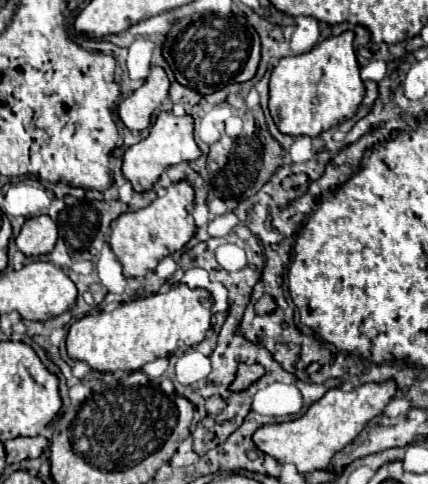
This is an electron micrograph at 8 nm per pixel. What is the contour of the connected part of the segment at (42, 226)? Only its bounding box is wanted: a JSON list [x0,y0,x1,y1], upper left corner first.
[15,215,57,257]

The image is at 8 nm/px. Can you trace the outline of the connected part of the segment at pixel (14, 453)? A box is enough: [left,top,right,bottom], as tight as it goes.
[5,437,47,463]

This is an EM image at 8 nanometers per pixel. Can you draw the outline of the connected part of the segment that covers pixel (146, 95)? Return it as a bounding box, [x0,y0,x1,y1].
[117,67,169,131]

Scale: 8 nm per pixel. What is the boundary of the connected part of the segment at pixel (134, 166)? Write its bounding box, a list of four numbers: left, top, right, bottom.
[123,111,201,193]

